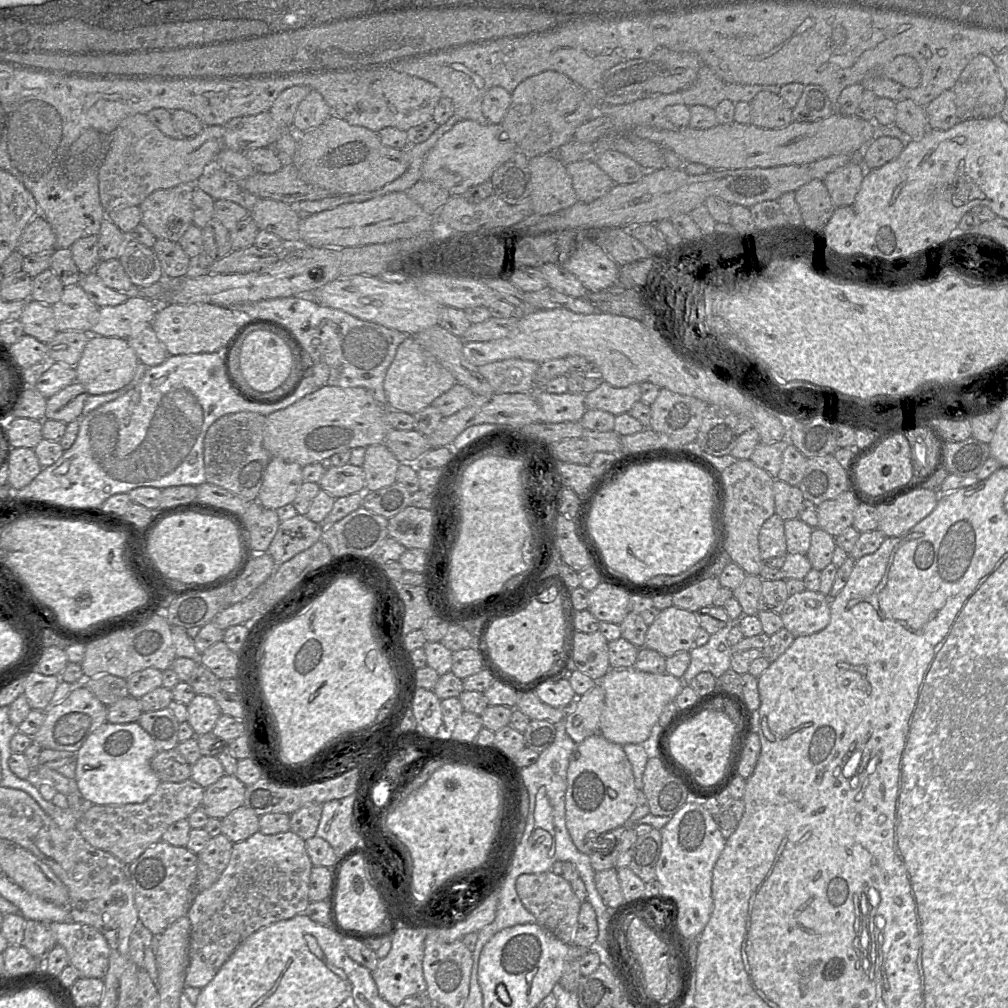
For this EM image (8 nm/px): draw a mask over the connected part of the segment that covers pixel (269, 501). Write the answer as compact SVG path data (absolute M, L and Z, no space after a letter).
M271 457L265 470L257 501L264 508L277 510L293 502L302 483L300 465L278 457Z

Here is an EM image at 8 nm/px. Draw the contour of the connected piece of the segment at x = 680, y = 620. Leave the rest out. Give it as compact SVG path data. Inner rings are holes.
M670 606L661 610L648 626L644 647L671 657L679 651L689 651L694 646L700 628L696 613Z

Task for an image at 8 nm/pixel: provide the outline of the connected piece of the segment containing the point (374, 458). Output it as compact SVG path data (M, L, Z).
M385 443L368 446L362 465L365 473L365 490L375 491L394 484L399 464Z

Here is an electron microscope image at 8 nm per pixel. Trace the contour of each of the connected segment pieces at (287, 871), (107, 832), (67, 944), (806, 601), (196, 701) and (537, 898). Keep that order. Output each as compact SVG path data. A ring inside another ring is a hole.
M291 830L273 835L258 831L246 840L233 844L229 863L220 878L210 888L199 893L188 910L189 964L185 986L204 988L250 935L275 922L304 914L310 903L308 890L312 867L305 840Z
M191 779L179 783L161 782L154 794L140 804L87 805L75 828L91 846L130 865L149 847L162 841L168 827L188 819L201 806L204 791Z
M74 921L43 922L54 933L56 944L63 946L79 978L100 978L106 975L110 962L110 947L97 929Z
M805 589L786 599L780 617L783 627L795 637L824 629L830 622L830 599L820 591Z
M196 694L187 705L187 721L195 736L211 732L220 715L221 710L217 702L210 695Z
M551 871L522 874L516 880L516 891L523 906L536 918L537 924L564 943L571 943L582 903L573 892L571 884L562 875L556 875Z

